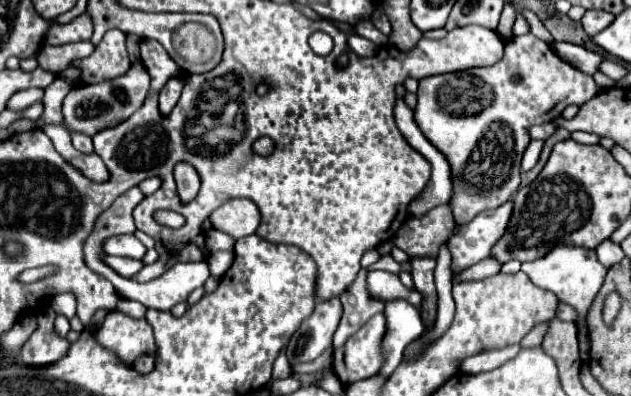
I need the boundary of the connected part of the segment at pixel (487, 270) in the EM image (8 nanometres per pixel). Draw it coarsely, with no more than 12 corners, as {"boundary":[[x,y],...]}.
{"boundary":[[487,257],[454,277],[452,282],[481,280],[500,272]]}

